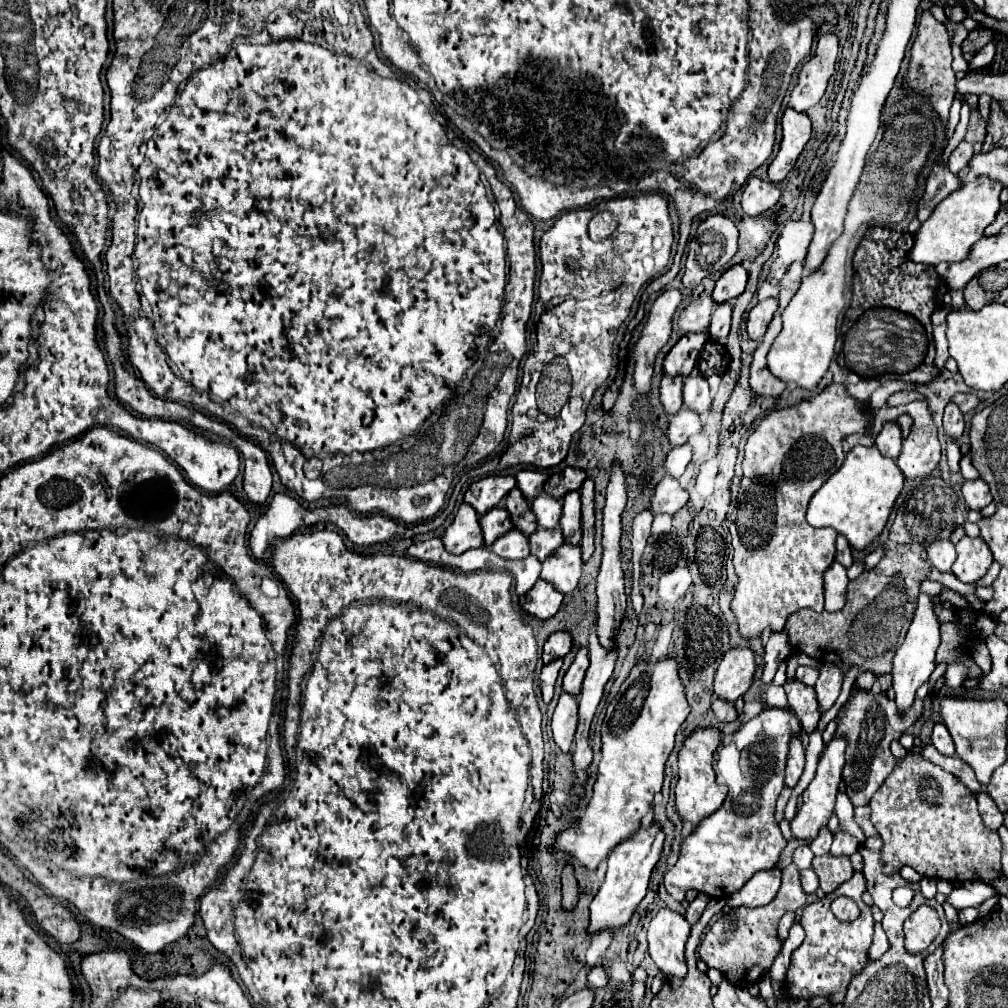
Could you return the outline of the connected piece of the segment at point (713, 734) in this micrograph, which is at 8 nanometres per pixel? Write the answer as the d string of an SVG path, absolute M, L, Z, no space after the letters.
M704 728L704 730L696 730L694 734L690 734L678 754L676 814L680 816L682 822L690 822L692 828L696 828L704 818L716 812L726 798L728 788L716 784L716 776L712 770L712 758L718 746L720 746L720 732L712 728Z

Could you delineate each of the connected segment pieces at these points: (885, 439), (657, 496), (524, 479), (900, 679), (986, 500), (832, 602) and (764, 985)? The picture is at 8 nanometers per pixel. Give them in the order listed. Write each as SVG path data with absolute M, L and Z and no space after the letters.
M894 420L884 422L882 432L876 436L874 442L876 442L878 450L882 452L882 456L896 458L900 454L900 448L902 448L902 430L900 430L900 426Z
M664 476L652 494L652 506L650 512L656 514L670 514L674 516L684 504L688 502L688 494L680 488L678 480L672 480L670 476Z
M522 470L522 472L516 474L518 488L522 490L522 494L524 494L524 498L528 500L528 504L542 492L544 480L546 480L546 474L536 472L536 470Z
M919 594L918 608L916 608L916 616L908 628L906 640L904 644L898 648L896 656L894 656L894 664L892 664L892 688L896 692L896 706L898 706L898 714L904 714L912 704L914 704L914 696L916 690L928 682L930 674L934 672L934 654L936 648L940 644L940 632L938 632L938 618L932 612L932 598L928 594Z
M978 478L978 480L964 480L962 484L962 496L964 502L970 510L980 510L984 506L988 506L992 502L992 494L990 494L990 486Z
M834 562L828 572L824 574L824 596L826 596L826 610L836 612L846 604L846 590L848 590L848 576L846 568L840 562Z
M764 972L764 976L762 976L762 980L758 982L759 987L759 995L764 998L764 1000L774 1000L774 990L772 988L772 982L770 982L770 976L768 976L768 972Z

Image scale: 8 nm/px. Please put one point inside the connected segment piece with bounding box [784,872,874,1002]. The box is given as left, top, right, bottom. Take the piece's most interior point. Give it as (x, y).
(833, 952)

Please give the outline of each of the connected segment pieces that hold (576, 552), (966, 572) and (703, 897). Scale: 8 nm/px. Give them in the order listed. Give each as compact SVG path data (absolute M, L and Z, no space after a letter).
M562 544L548 560L544 560L542 568L542 580L552 584L558 592L568 594L578 586L582 570L582 558L580 558L580 546L570 548L568 544Z
M964 536L956 544L956 552L958 552L958 556L956 556L956 562L952 566L952 572L962 582L974 584L976 580L980 580L986 574L986 570L994 562L994 556L992 556L988 544L980 536L978 538Z
M698 894L698 898L694 902L690 902L690 906L686 910L686 920L690 920L690 924L696 924L708 902L710 902L708 894Z

